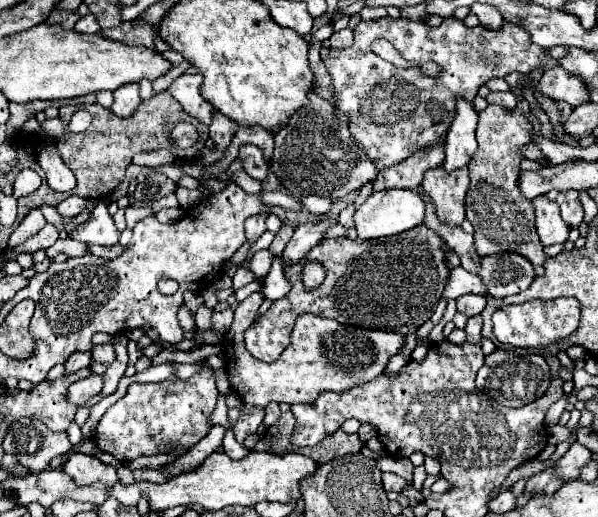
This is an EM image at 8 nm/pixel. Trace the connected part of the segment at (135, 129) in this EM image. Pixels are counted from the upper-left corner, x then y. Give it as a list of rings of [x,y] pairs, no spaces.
[[[158,92],[154,94],[152,98],[144,100],[140,106],[138,106],[138,112],[134,112],[134,116],[130,118],[118,118],[114,116],[110,110],[102,108],[100,104],[86,104],[86,106],[62,106],[62,120],[68,124],[68,120],[72,118],[72,114],[76,110],[88,110],[90,116],[92,116],[92,124],[86,132],[80,132],[80,134],[74,134],[74,132],[64,132],[64,136],[58,140],[58,151],[64,164],[74,172],[76,176],[76,188],[72,192],[54,192],[46,182],[42,182],[42,186],[28,194],[28,196],[22,196],[18,198],[18,218],[16,222],[20,222],[26,212],[30,208],[38,208],[40,204],[52,204],[56,206],[58,202],[62,202],[66,196],[70,194],[76,194],[76,196],[82,196],[82,198],[106,198],[122,180],[124,180],[124,172],[132,160],[134,154],[138,152],[152,152],[152,150],[160,150],[160,148],[170,148],[170,140],[166,138],[166,130],[170,124],[176,124],[176,122],[190,122],[198,128],[200,132],[200,142],[190,148],[190,150],[184,150],[184,154],[176,152],[174,150],[174,156],[178,160],[192,160],[202,148],[204,148],[204,142],[208,140],[208,126],[206,124],[200,124],[194,116],[190,116],[188,112],[184,112],[180,108],[180,104],[170,96],[170,92]]]

